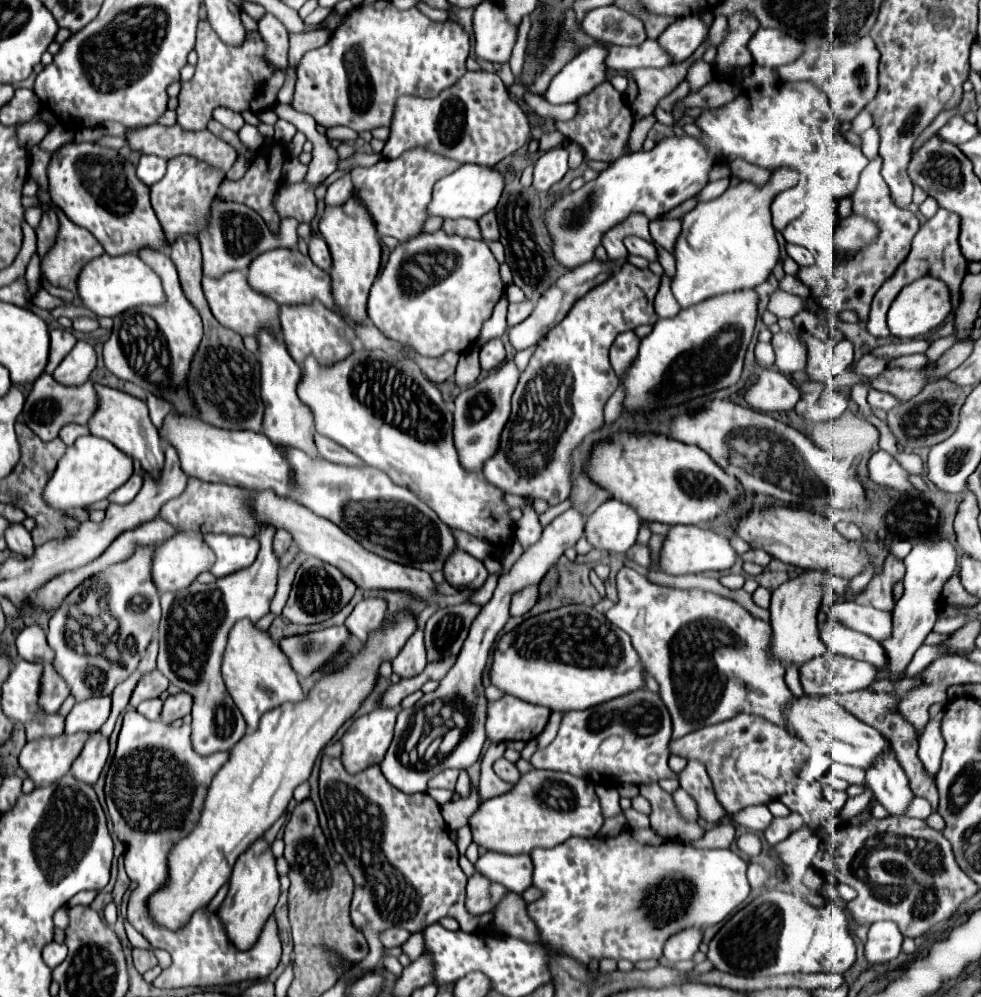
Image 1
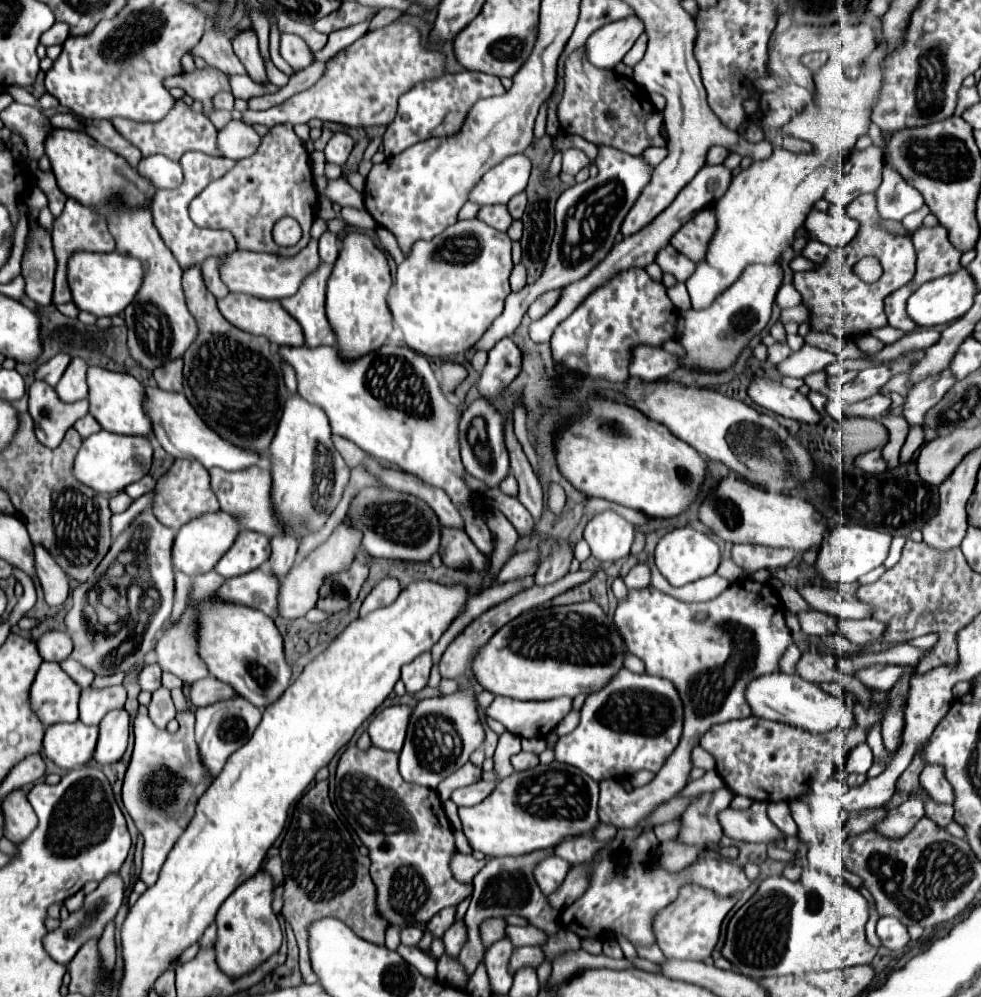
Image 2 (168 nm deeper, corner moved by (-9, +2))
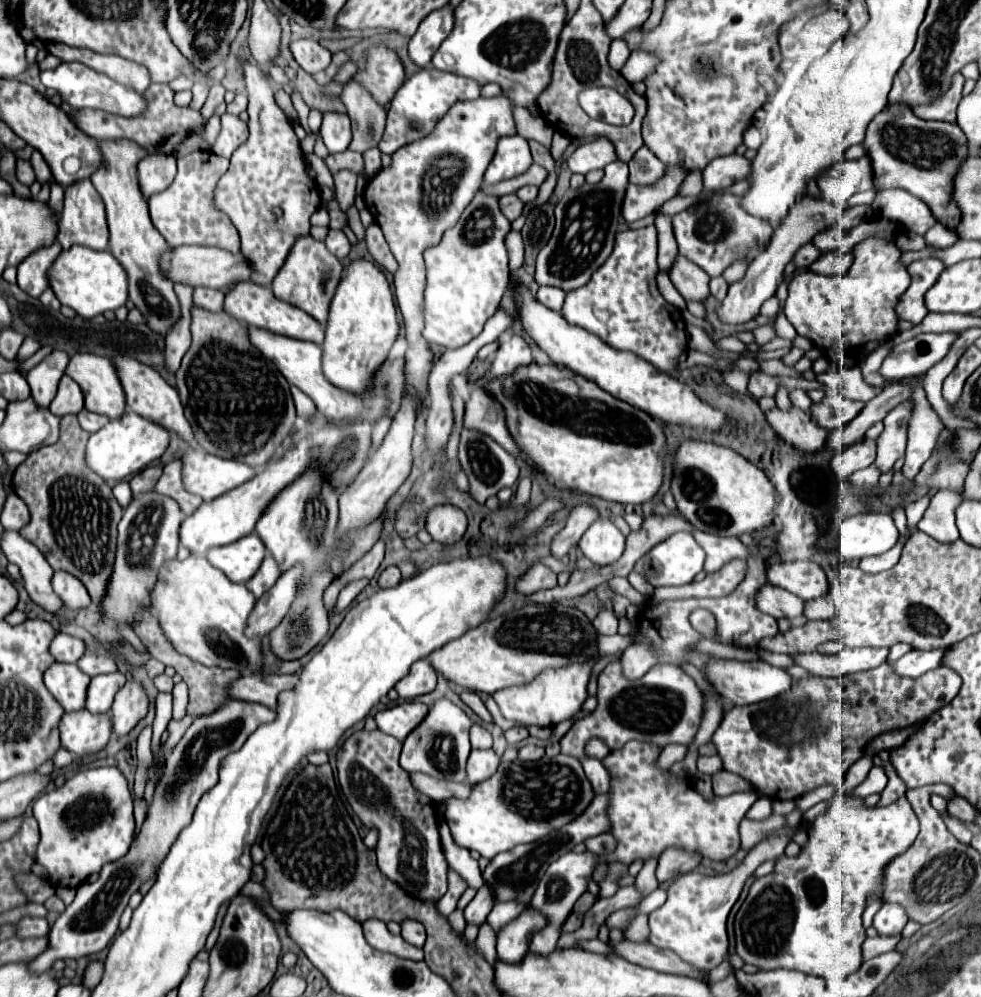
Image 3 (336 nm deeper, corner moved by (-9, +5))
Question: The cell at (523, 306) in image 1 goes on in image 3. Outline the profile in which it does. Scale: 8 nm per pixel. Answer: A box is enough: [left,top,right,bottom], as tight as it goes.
[537,287,565,311]

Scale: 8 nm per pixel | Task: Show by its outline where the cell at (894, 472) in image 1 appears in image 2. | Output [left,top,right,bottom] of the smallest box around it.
[855,450,887,474]

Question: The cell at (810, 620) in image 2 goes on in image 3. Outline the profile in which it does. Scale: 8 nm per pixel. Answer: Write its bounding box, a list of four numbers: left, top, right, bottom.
[757,585,805,619]

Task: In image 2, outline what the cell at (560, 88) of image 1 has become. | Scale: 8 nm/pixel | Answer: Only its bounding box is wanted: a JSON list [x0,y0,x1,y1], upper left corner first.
[587,16,645,70]

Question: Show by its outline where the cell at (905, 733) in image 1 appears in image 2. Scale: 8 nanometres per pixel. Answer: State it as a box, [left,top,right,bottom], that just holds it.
[925,798,953,828]

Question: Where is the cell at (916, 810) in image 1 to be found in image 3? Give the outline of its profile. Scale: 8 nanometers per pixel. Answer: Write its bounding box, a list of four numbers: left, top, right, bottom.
[735,789,919,977]

